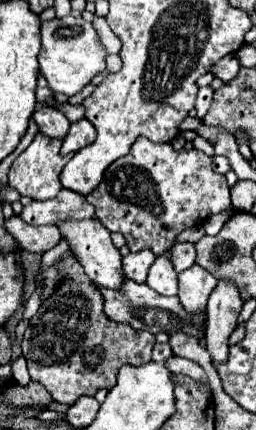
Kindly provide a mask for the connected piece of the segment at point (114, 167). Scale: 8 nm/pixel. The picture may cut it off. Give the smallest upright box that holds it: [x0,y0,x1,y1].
[86,137,230,257]

